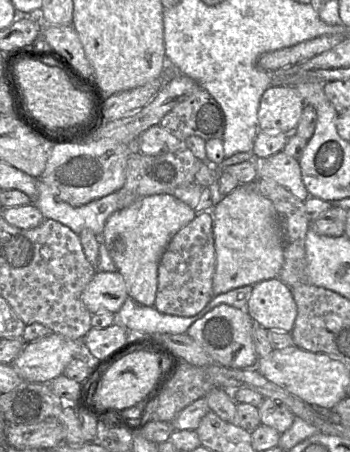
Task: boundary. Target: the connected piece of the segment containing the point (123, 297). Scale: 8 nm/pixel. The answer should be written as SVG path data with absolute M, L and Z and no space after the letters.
M97 271L82 293L82 301L93 314L116 314L129 297L124 277L116 272Z

